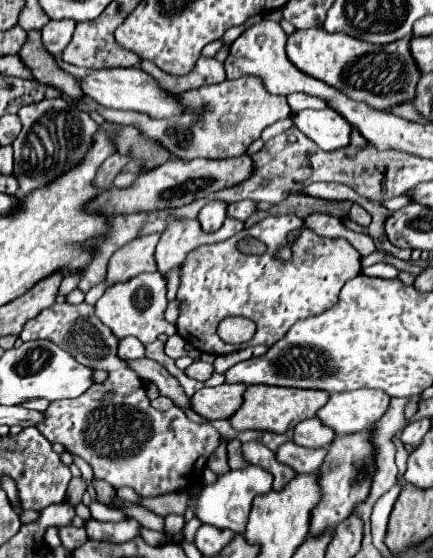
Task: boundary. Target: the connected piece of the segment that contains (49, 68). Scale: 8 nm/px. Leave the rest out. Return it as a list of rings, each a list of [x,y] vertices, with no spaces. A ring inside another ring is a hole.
[[[39,30],[27,32],[27,40],[25,40],[23,48],[19,50],[19,58],[27,64],[27,68],[33,72],[37,82],[55,86],[61,92],[65,92],[67,96],[81,96],[81,88],[77,88],[77,78],[63,72],[55,64],[53,56],[49,56],[49,52],[45,52]]]

